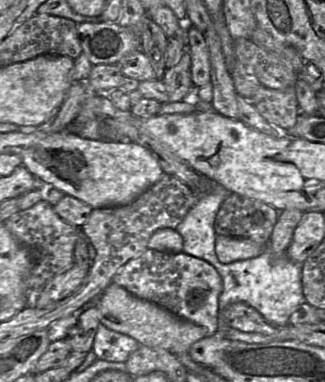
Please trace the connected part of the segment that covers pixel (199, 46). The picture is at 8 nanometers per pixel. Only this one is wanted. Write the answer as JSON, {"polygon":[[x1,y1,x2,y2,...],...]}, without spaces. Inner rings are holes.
{"polygon":[[189,25,188,38,192,83,195,88,201,88,211,82,209,51,204,33,193,25]]}

